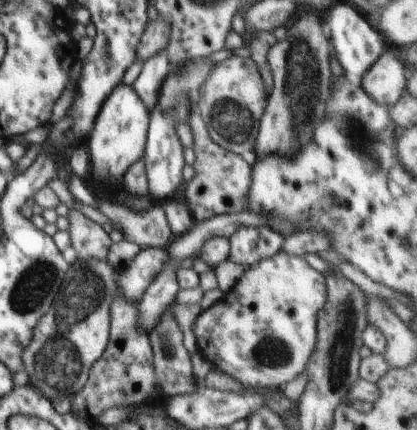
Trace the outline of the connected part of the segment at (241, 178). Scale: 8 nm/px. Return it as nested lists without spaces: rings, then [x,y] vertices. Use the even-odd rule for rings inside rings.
[[[197,105],[190,107],[188,115],[189,124],[191,125],[192,149],[195,153],[193,167],[195,176],[188,182],[186,187],[186,204],[193,215],[193,219],[202,223],[208,221],[210,217],[216,215],[233,214],[246,210],[248,207],[248,189],[252,183],[251,164],[242,156],[220,147],[211,137],[202,119]]]

